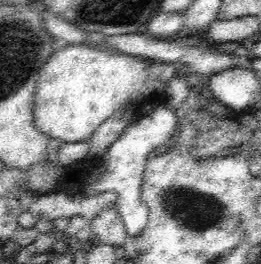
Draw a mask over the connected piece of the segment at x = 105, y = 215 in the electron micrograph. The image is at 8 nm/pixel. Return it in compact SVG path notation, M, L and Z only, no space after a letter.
M116 206L100 211L92 220L92 241L90 244L108 244L122 248L129 238L121 214Z

